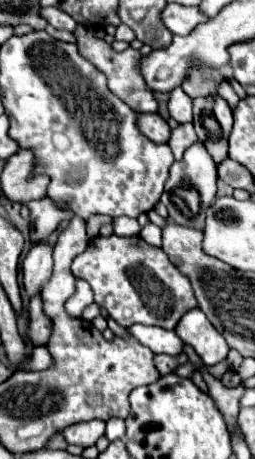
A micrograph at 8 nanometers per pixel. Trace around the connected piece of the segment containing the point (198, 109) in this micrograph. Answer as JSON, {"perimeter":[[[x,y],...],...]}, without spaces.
{"perimeter":[[[222,97],[194,99],[194,129],[216,165],[228,159],[228,137],[232,131],[232,109]]]}

